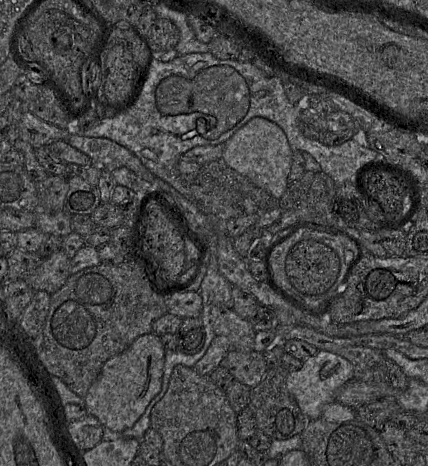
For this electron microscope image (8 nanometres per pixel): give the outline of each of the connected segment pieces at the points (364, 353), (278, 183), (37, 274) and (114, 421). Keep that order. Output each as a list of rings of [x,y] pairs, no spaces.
[[[348,346],[340,349],[337,355],[352,364],[353,378],[356,380],[370,385],[390,385],[397,390],[405,390],[408,385],[409,378],[380,350]]]
[[[254,117],[224,143],[222,160],[254,185],[279,200],[289,184],[292,152],[285,133],[277,124],[262,117]]]
[[[61,249],[43,259],[41,264],[23,279],[34,291],[52,294],[60,289],[70,276],[69,262],[70,259]]]
[[[149,333],[139,336],[123,352],[109,358],[84,397],[87,414],[96,417],[111,431],[122,432],[132,427],[161,390],[165,352],[160,336]]]

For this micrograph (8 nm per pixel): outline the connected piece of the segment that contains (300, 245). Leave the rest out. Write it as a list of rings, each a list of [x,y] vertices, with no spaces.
[[[302,228],[273,249],[269,264],[279,288],[305,306],[320,310],[335,296],[356,255],[357,248],[349,238]]]

